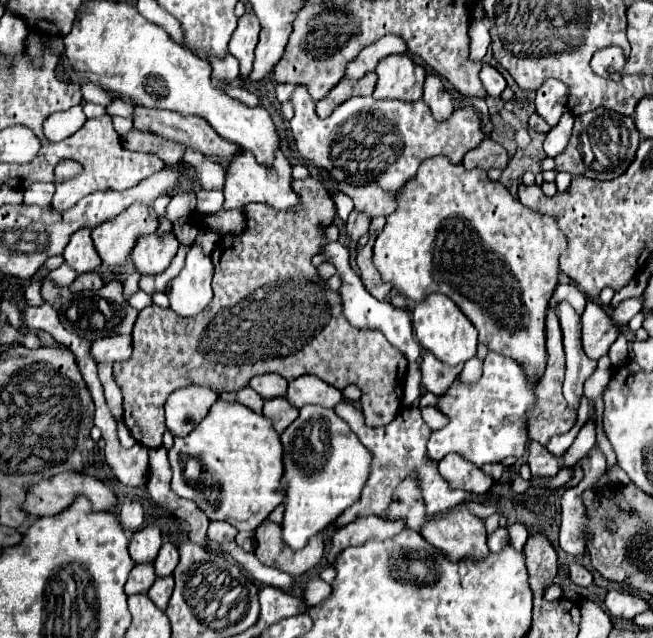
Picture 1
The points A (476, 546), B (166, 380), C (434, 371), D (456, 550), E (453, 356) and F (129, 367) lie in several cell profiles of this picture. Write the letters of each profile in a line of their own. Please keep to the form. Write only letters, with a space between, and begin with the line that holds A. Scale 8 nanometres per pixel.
A D
B F
C
E

